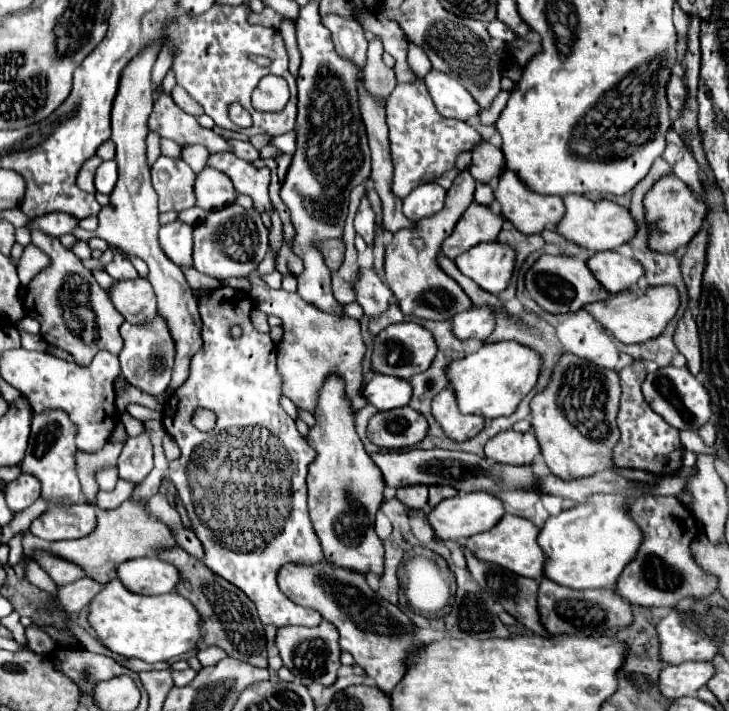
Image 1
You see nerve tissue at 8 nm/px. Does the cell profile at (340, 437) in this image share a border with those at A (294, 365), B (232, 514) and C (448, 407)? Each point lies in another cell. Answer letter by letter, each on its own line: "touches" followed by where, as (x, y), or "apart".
A: touches (322, 384)
B: touches (306, 499)
C: apart

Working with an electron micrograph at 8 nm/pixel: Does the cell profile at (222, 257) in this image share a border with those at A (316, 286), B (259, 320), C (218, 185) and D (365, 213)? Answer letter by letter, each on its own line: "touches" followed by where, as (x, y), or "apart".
A: apart
B: apart
C: touches (221, 207)
D: apart

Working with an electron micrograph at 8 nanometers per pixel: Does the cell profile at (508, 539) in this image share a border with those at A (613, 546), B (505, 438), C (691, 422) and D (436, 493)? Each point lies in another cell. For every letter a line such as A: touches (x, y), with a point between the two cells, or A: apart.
A: touches (543, 553)
B: apart
C: apart
D: apart

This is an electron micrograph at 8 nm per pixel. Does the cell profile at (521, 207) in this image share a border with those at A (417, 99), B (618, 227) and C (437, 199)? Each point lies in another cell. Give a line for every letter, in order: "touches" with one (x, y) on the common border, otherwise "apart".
A: apart
B: touches (563, 213)
C: apart

